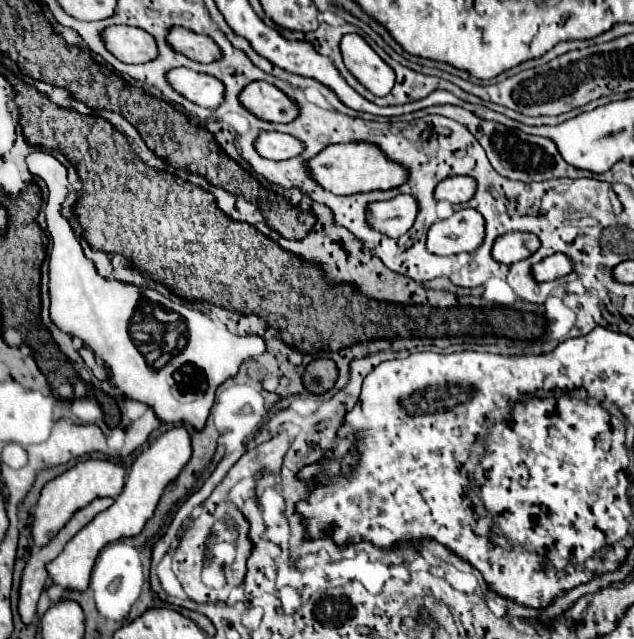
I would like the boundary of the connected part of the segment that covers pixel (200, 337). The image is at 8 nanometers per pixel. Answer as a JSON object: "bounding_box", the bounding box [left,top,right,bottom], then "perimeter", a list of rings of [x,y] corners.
{"bounding_box":[26,150,266,430],"perimeter":[[[44,150],[30,152],[26,164],[28,170],[34,174],[34,178],[40,184],[46,184],[48,190],[46,222],[48,222],[48,234],[54,244],[50,254],[50,298],[52,298],[50,318],[58,328],[62,328],[70,336],[78,336],[84,342],[88,342],[94,354],[98,354],[106,362],[106,366],[112,372],[114,386],[122,390],[124,396],[148,404],[162,422],[168,424],[188,422],[196,430],[202,430],[214,404],[216,388],[228,378],[234,378],[238,374],[240,364],[246,358],[258,356],[266,350],[264,338],[258,334],[236,336],[226,326],[214,326],[210,318],[206,318],[202,312],[184,302],[176,302],[170,296],[164,296],[152,288],[132,286],[128,282],[116,282],[100,276],[94,262],[86,258],[82,244],[76,238],[76,232],[70,226],[68,218],[64,218],[60,212],[64,200],[68,198],[68,188],[62,184],[68,178],[66,166]]]}

